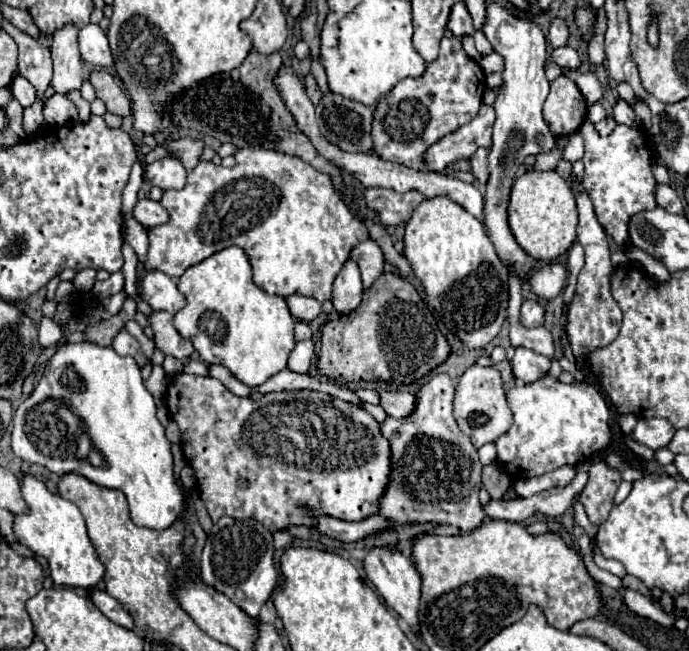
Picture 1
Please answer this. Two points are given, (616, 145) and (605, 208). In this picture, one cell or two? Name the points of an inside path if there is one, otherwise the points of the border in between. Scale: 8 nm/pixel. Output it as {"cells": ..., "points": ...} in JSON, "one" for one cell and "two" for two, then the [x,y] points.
{"cells":"one","points":[[611,177]]}

